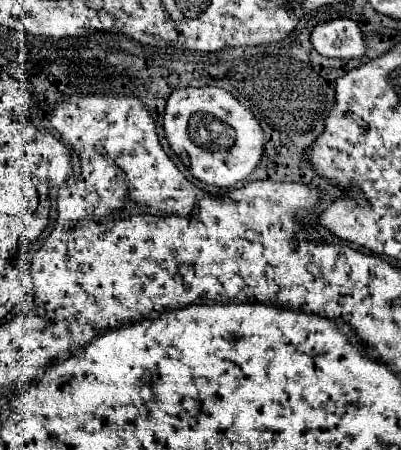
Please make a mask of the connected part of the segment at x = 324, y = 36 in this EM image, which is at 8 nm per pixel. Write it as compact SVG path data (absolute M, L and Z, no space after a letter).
M334 18L314 26L310 42L326 58L360 58L366 54L364 36L350 18Z

